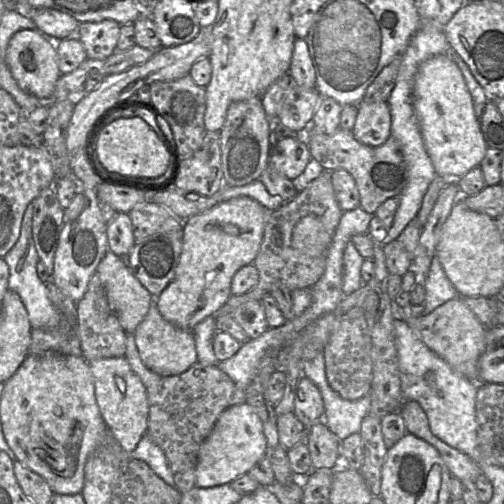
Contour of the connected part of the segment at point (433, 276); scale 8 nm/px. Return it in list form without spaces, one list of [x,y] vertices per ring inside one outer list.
[[[436,256],[433,257],[429,272],[422,282],[426,291],[423,316],[430,314],[449,300],[460,297]]]

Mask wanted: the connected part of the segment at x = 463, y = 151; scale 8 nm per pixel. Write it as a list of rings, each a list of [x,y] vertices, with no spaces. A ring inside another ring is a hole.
[[[436,55],[419,66],[413,87],[413,106],[437,176],[458,180],[480,165],[488,147],[463,74],[449,55]]]

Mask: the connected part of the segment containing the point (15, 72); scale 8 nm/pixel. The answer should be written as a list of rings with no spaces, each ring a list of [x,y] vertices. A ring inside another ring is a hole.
[[[24,29],[16,32],[10,39],[5,61],[18,86],[41,101],[52,99],[56,83],[62,75],[58,67],[55,41],[37,29]]]

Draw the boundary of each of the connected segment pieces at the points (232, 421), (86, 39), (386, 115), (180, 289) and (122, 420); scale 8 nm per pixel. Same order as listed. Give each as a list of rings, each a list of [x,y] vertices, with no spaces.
[[[248,403],[234,405],[218,417],[210,435],[200,447],[196,466],[196,487],[229,484],[266,456],[266,437],[258,414]]]
[[[112,19],[80,23],[76,36],[86,51],[87,58],[106,60],[116,51],[121,25]]]
[[[365,102],[358,105],[352,129],[355,138],[368,146],[380,146],[392,135],[392,119],[388,102]]]
[[[242,196],[221,202],[184,220],[182,250],[173,279],[158,297],[154,297],[163,318],[181,329],[192,331],[199,322],[214,315],[232,295],[231,282],[234,274],[241,267],[253,264],[263,239],[265,224],[272,211],[256,200]]]
[[[125,356],[89,361],[94,376],[95,396],[110,434],[130,453],[146,434],[149,417],[147,390]]]

